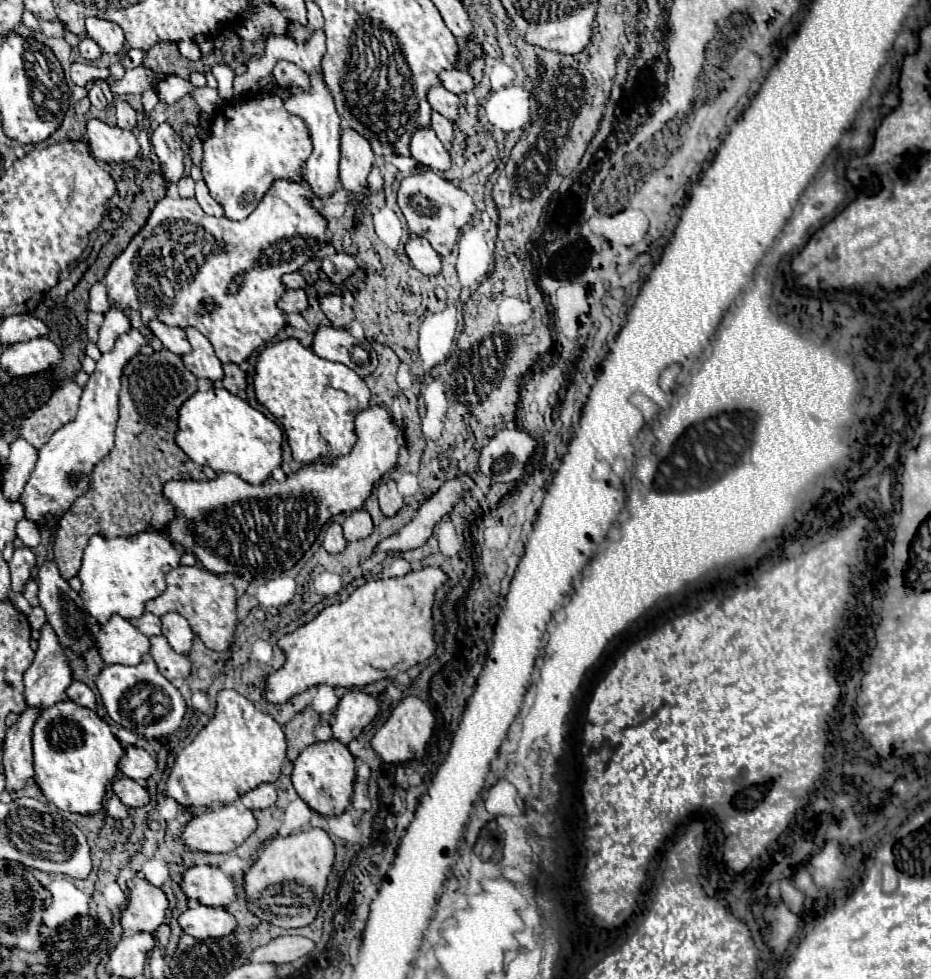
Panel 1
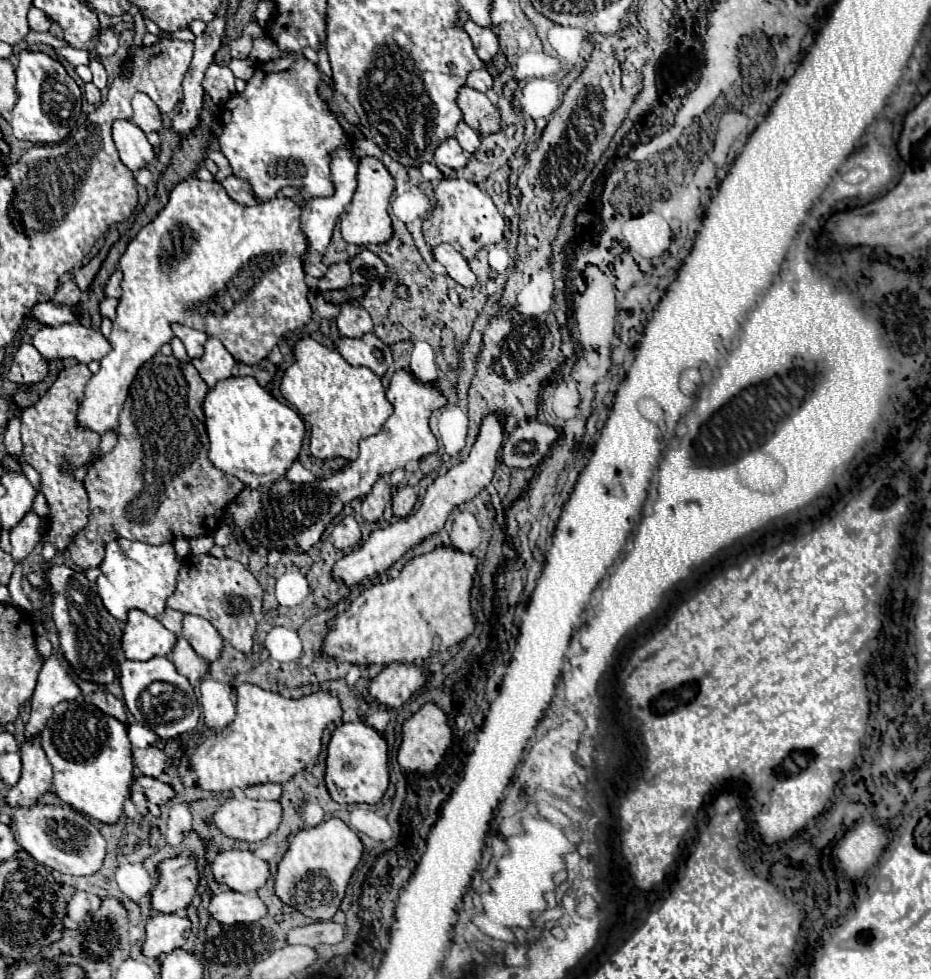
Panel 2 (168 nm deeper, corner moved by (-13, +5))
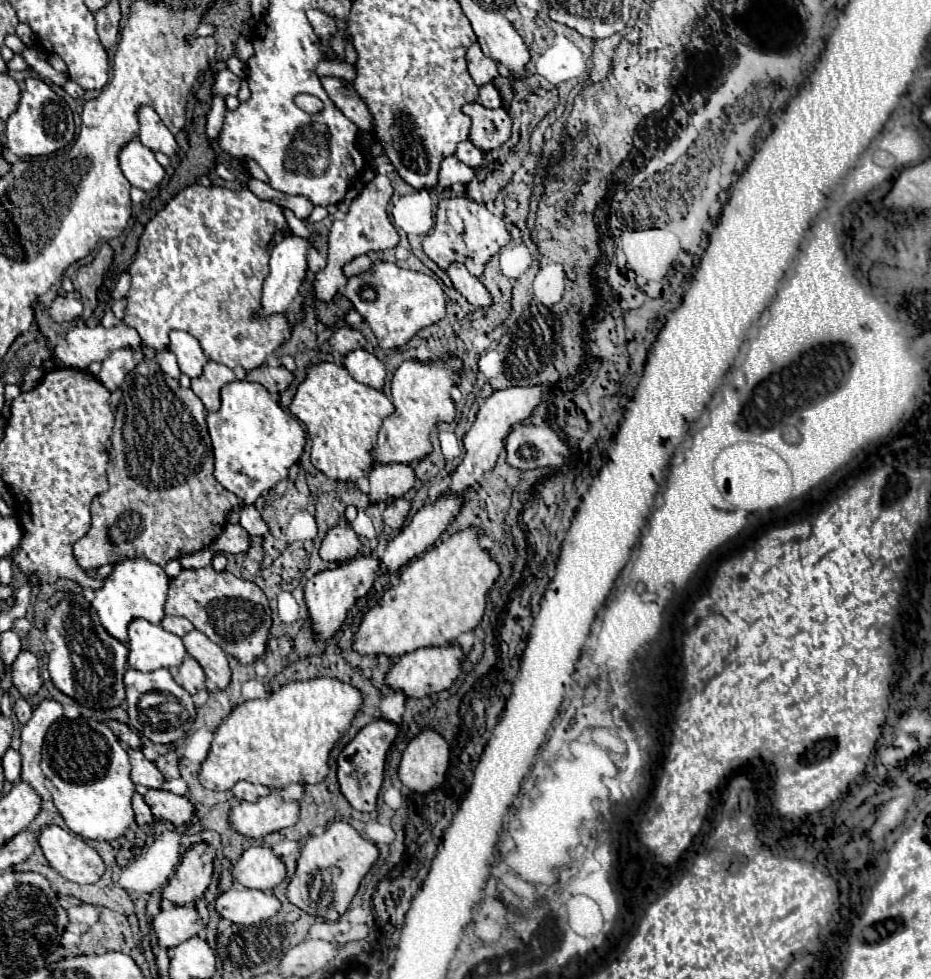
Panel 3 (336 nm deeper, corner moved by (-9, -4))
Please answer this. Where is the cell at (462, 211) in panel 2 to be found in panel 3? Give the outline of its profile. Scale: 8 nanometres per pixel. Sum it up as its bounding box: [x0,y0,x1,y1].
[423,198,511,276]

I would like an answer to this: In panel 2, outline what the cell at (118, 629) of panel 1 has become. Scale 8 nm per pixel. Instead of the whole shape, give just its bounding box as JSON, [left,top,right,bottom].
[123,609,177,661]

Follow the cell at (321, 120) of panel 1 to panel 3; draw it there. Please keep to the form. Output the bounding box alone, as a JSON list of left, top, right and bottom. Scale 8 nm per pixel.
[261,236,315,316]

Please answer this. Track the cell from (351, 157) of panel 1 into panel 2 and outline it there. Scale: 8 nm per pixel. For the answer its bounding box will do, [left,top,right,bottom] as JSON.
[341,159,395,245]

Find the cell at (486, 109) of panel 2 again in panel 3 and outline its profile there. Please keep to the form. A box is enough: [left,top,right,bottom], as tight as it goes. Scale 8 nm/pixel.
[463,102,511,152]

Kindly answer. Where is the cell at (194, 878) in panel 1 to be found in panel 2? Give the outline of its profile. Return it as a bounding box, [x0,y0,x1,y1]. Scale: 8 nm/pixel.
[213,849,269,893]

